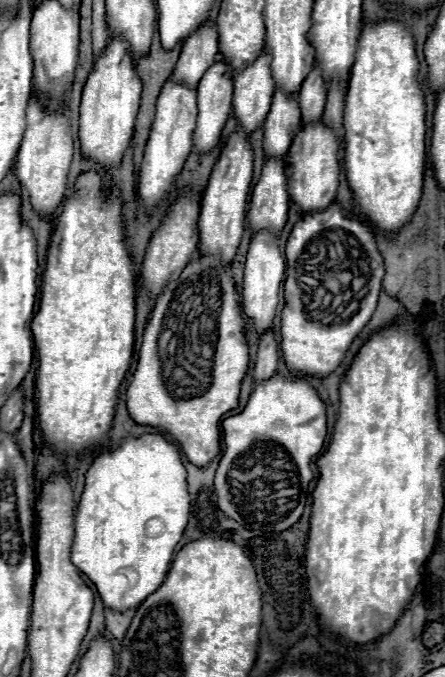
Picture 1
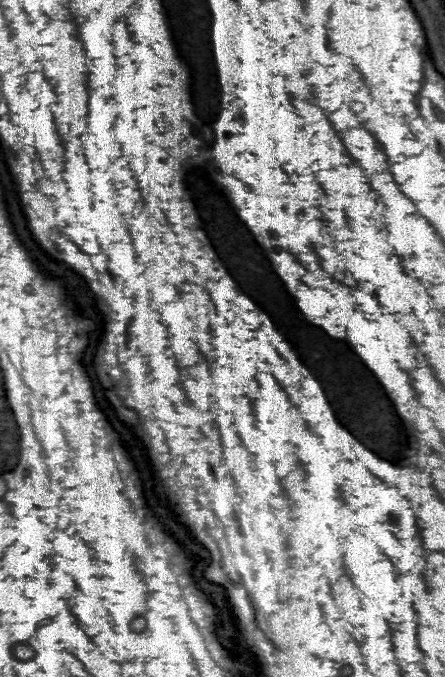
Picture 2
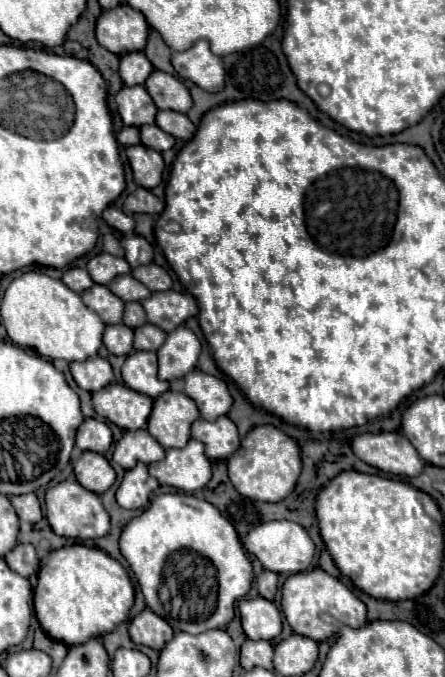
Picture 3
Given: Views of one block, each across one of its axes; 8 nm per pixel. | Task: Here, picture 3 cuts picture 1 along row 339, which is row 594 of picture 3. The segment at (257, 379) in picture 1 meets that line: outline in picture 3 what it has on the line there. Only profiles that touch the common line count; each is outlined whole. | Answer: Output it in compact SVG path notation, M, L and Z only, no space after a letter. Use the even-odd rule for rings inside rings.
M264 570L260 576L258 576L258 590L260 590L260 596L268 598L268 600L274 600L276 596L276 590L278 590L278 574L276 572L270 572L270 570Z

